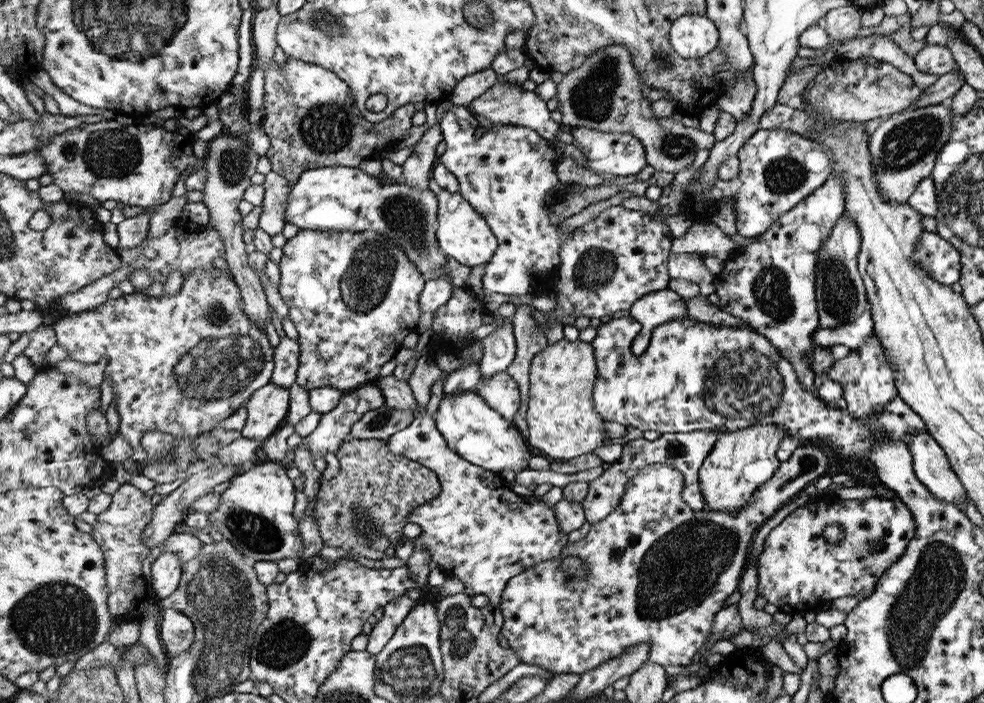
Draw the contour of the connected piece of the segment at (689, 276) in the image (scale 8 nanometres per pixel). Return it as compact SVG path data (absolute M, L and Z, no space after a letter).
M696 252L690 254L669 254L668 276L672 280L688 280L698 284L701 294L710 295L715 292L715 277L704 265L703 258Z

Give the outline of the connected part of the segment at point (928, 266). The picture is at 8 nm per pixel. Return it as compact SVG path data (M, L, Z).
M924 231L917 244L914 258L932 278L945 285L959 281L961 255L937 232Z

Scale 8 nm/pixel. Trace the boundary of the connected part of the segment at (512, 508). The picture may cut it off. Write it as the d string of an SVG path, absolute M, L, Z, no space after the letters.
M427 415L414 418L404 430L395 432L386 442L392 453L407 457L408 460L422 464L439 474L440 485L443 486L440 495L430 503L416 507L412 516L408 516L408 523L416 524L422 530L419 537L410 541L414 543L415 548L428 549L432 555L431 559L439 564L438 567L447 578L456 577L464 582L467 596L484 595L488 597L490 604L498 605L512 578L526 571L534 563L558 557L566 546L568 534L560 531L560 522L554 506L542 504L542 497L535 495L518 496L510 486L506 486L504 478L500 478L500 472L488 471L464 460L447 444L447 439L439 431L434 417Z

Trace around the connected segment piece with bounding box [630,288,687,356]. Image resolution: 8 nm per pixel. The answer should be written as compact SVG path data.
M666 288L642 296L631 306L630 311L630 316L642 325L640 334L631 346L632 352L638 356L648 346L654 328L687 315L687 301L675 291Z

